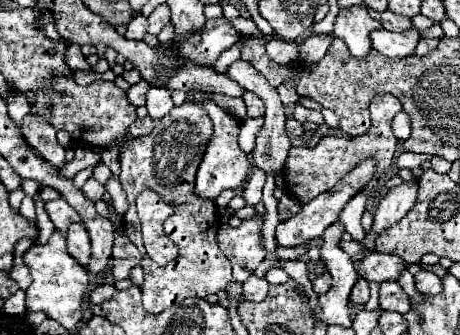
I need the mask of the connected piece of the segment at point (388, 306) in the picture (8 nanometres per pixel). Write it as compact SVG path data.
M390 281L390 283L382 283L380 285L380 307L384 311L398 311L398 313L408 313L412 303L408 299L408 295L402 291L398 281Z

